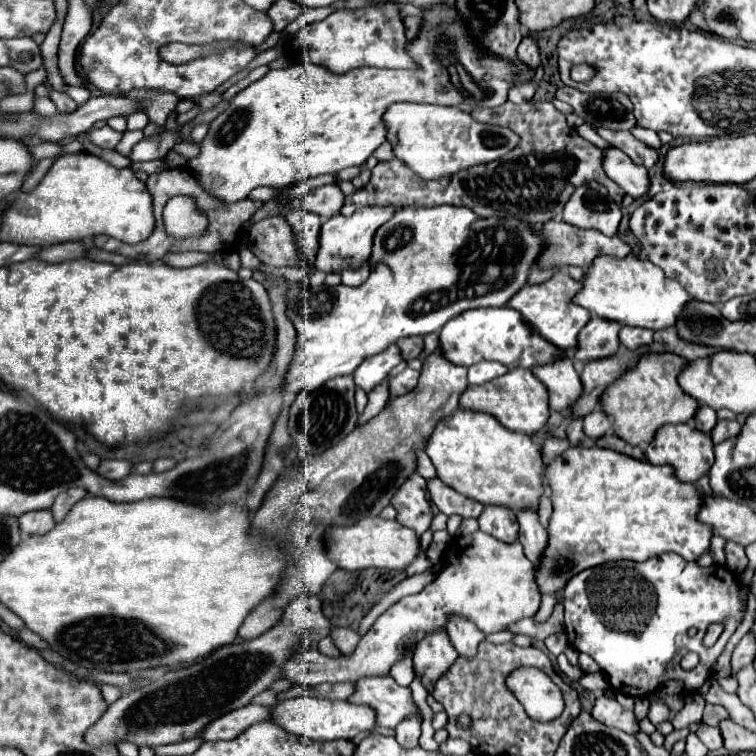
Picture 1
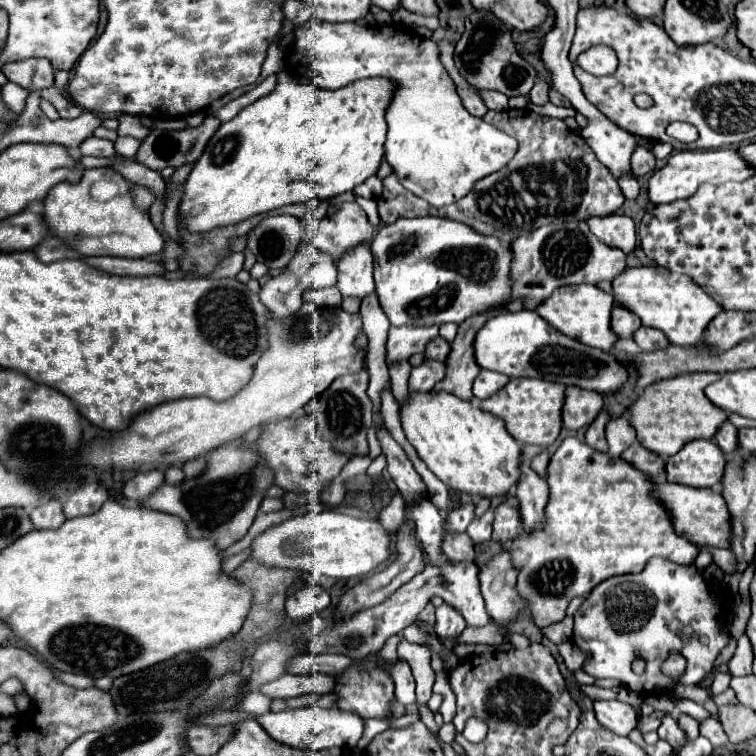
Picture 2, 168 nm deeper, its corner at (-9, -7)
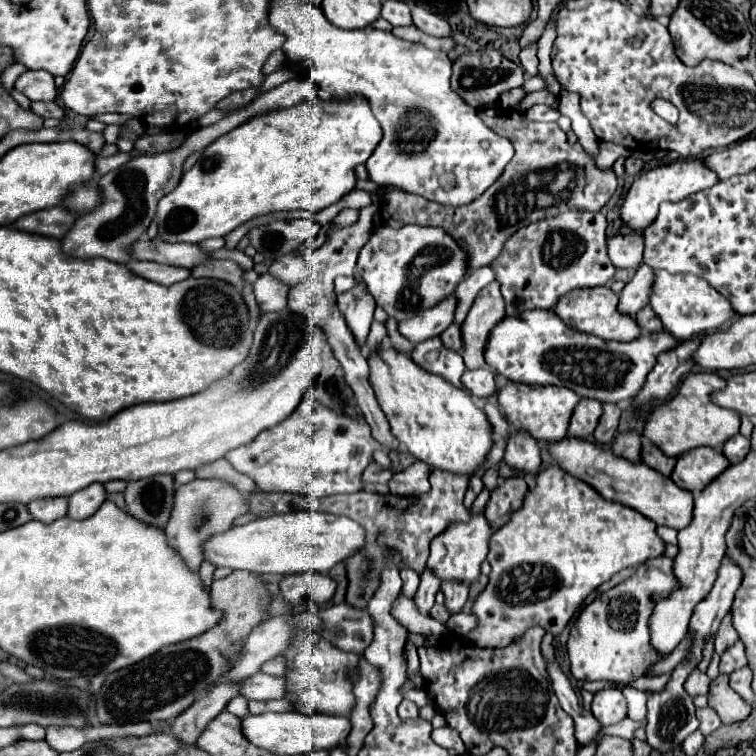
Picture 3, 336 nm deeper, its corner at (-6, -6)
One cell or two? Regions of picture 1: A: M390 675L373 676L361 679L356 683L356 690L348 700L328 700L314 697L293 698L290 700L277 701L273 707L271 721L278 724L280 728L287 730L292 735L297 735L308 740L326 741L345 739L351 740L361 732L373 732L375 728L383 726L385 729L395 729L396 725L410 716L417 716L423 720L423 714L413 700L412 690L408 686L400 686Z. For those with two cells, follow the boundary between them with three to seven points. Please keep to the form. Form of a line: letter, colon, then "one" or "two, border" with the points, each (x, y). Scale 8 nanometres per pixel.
A: two, border (347, 701), (364, 703), (369, 706), (375, 712), (377, 725)

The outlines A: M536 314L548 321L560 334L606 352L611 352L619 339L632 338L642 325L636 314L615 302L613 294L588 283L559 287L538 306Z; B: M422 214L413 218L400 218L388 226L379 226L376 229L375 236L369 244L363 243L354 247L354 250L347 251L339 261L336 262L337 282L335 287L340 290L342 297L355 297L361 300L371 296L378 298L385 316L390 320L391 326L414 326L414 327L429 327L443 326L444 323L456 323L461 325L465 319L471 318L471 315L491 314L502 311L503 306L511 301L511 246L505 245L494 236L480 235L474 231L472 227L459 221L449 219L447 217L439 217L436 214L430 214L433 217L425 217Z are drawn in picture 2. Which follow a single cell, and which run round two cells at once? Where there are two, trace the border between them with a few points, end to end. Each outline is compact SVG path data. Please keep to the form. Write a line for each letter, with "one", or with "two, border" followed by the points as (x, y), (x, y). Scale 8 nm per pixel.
A: two, border (615, 302), (610, 308), (610, 325), (613, 332), (619, 338)
B: two, border (369, 244), (368, 248), (373, 259), (372, 277), (376, 295)

